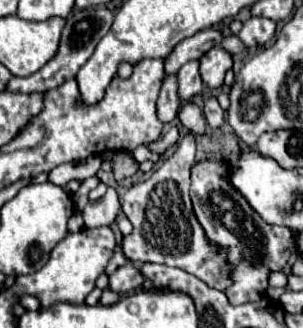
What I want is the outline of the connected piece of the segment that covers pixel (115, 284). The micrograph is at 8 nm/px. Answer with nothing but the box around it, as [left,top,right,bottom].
[108,263,142,295]

